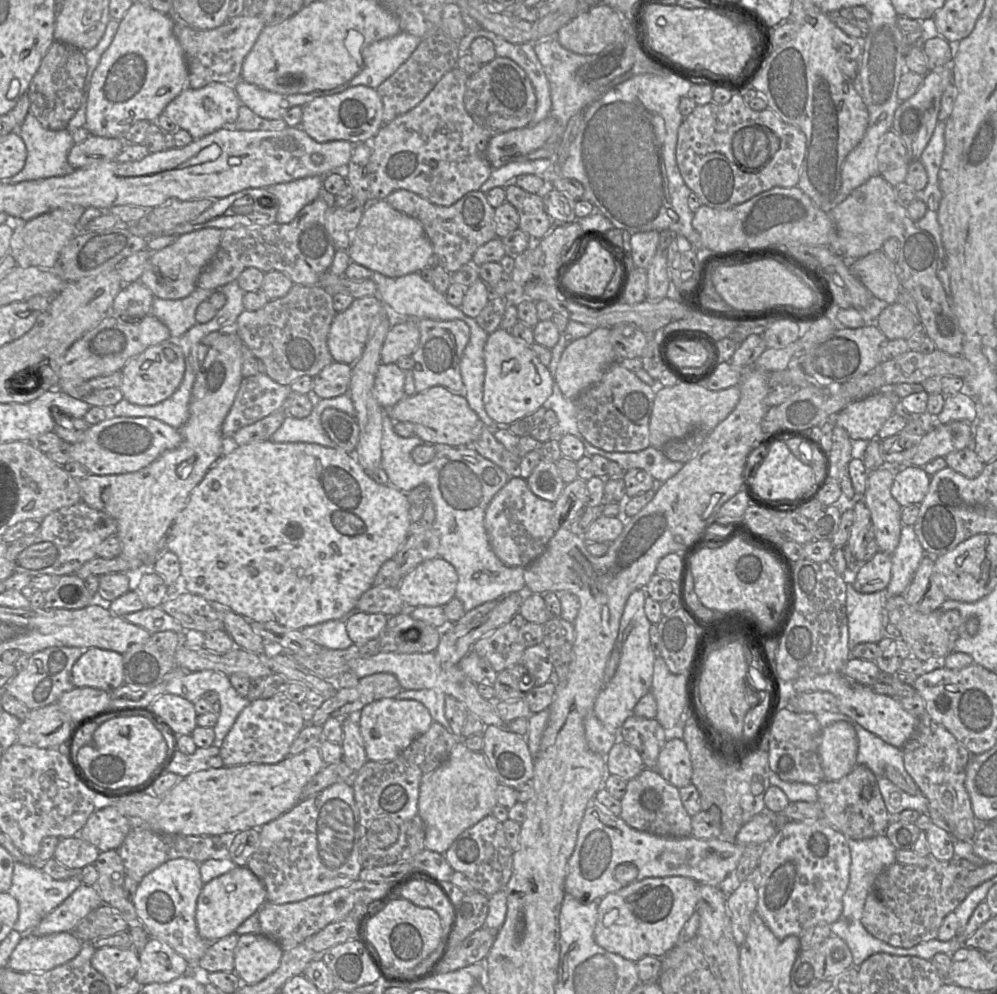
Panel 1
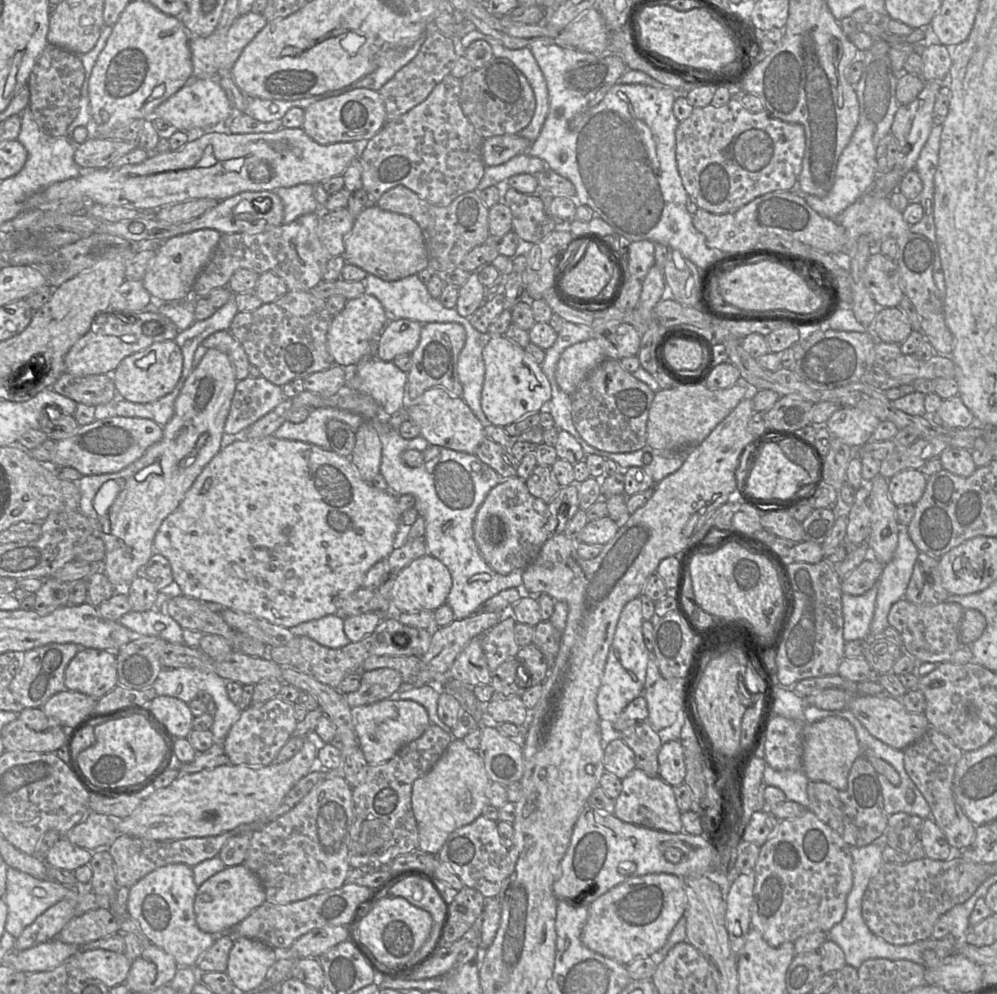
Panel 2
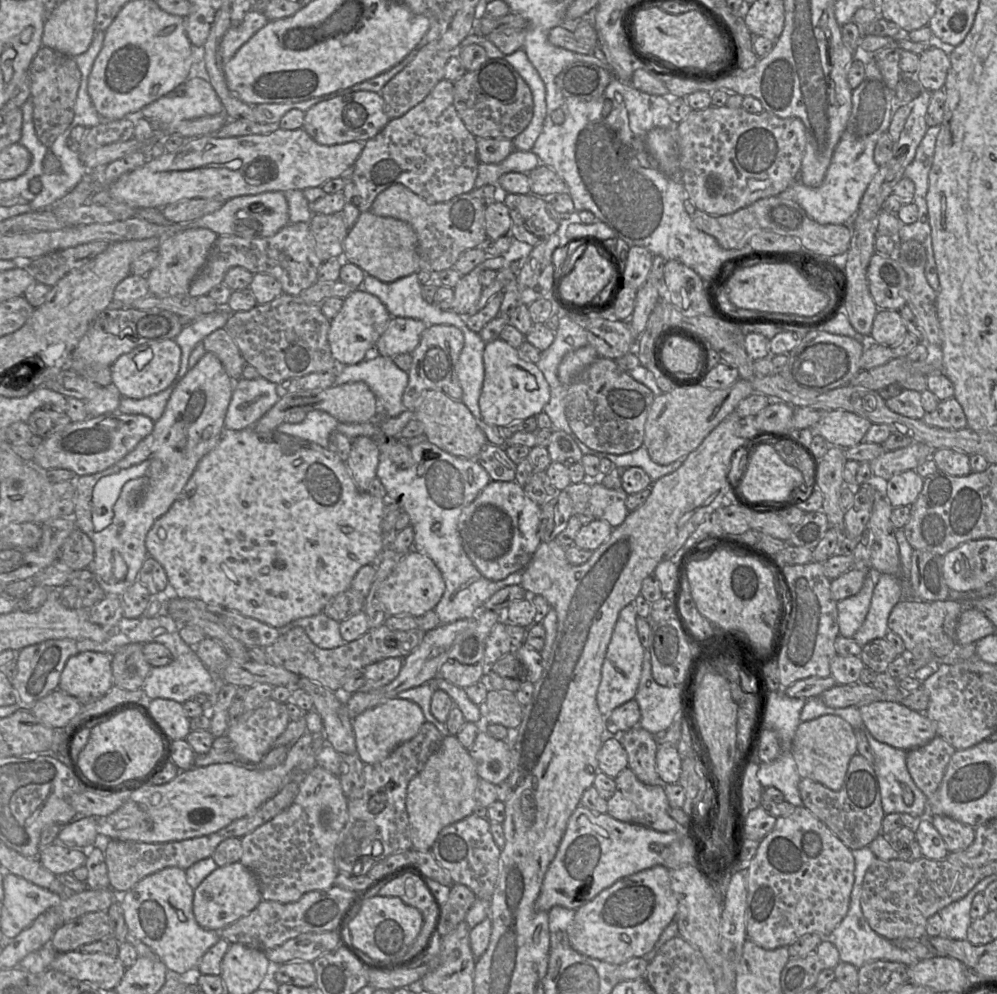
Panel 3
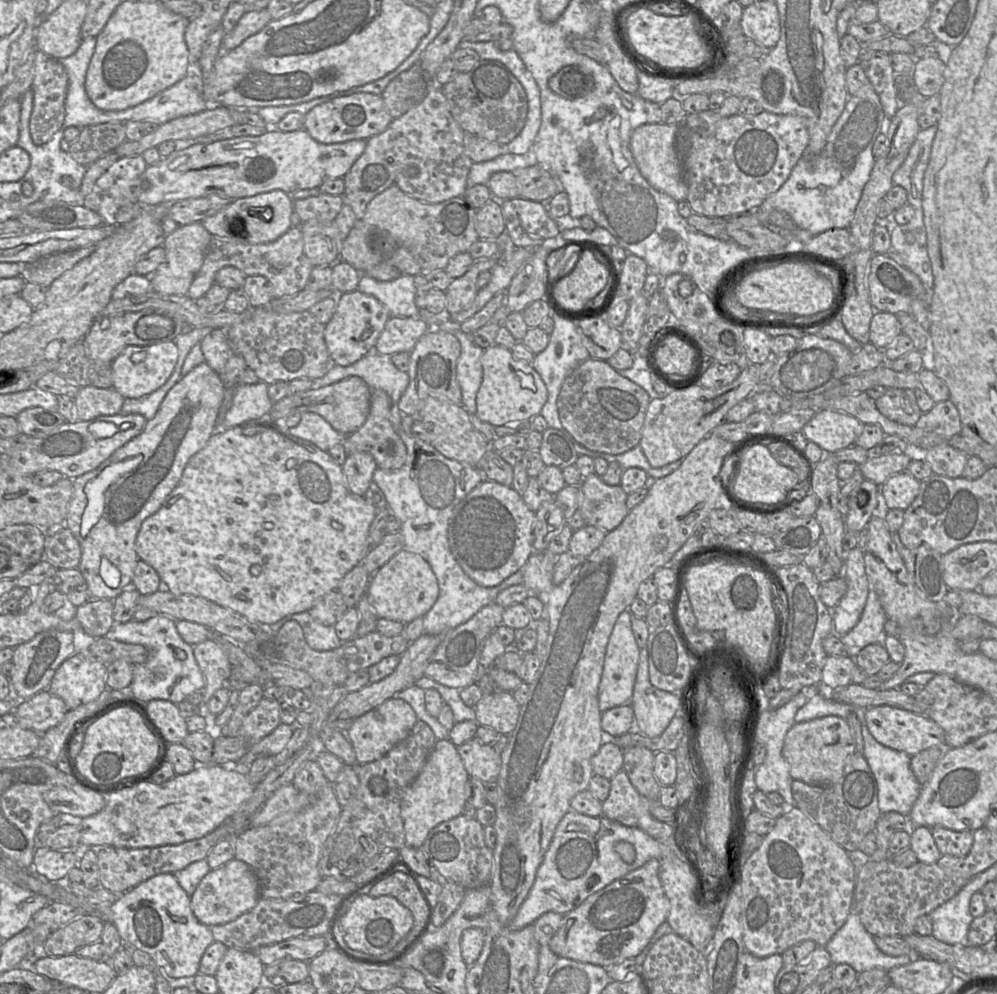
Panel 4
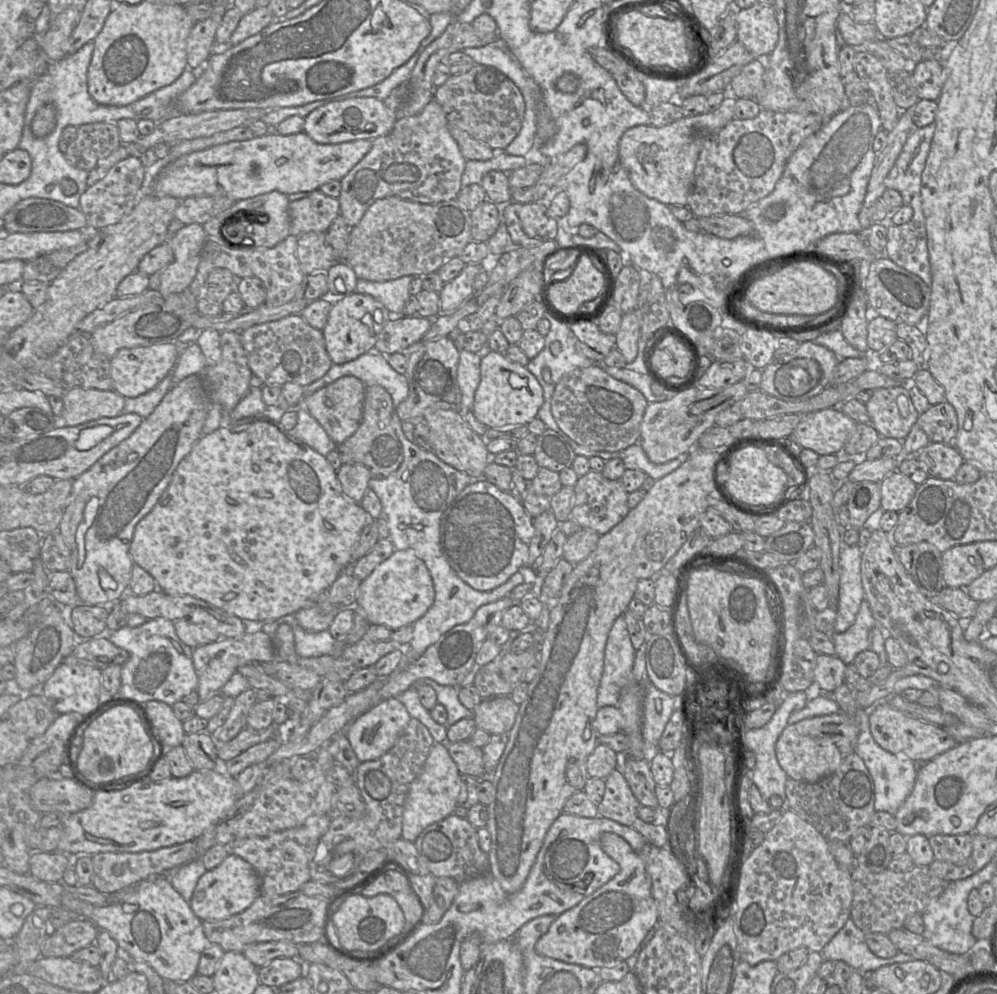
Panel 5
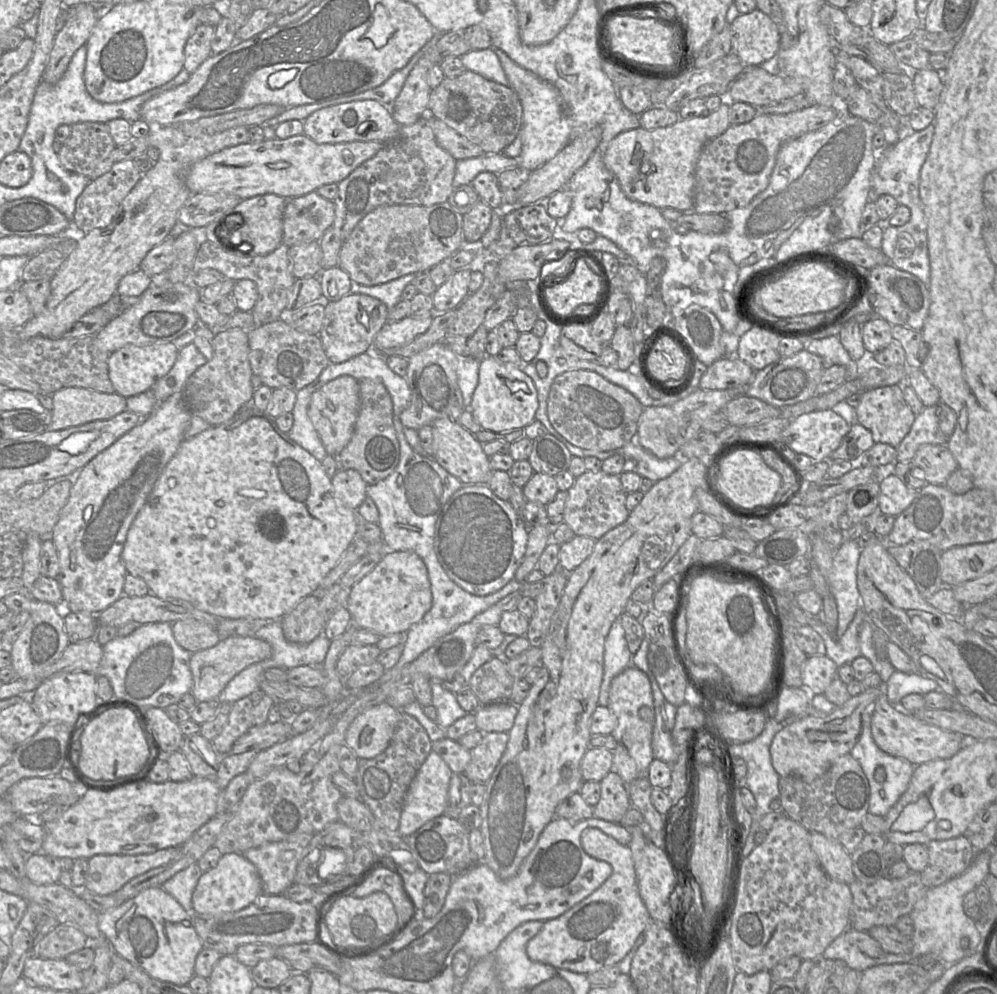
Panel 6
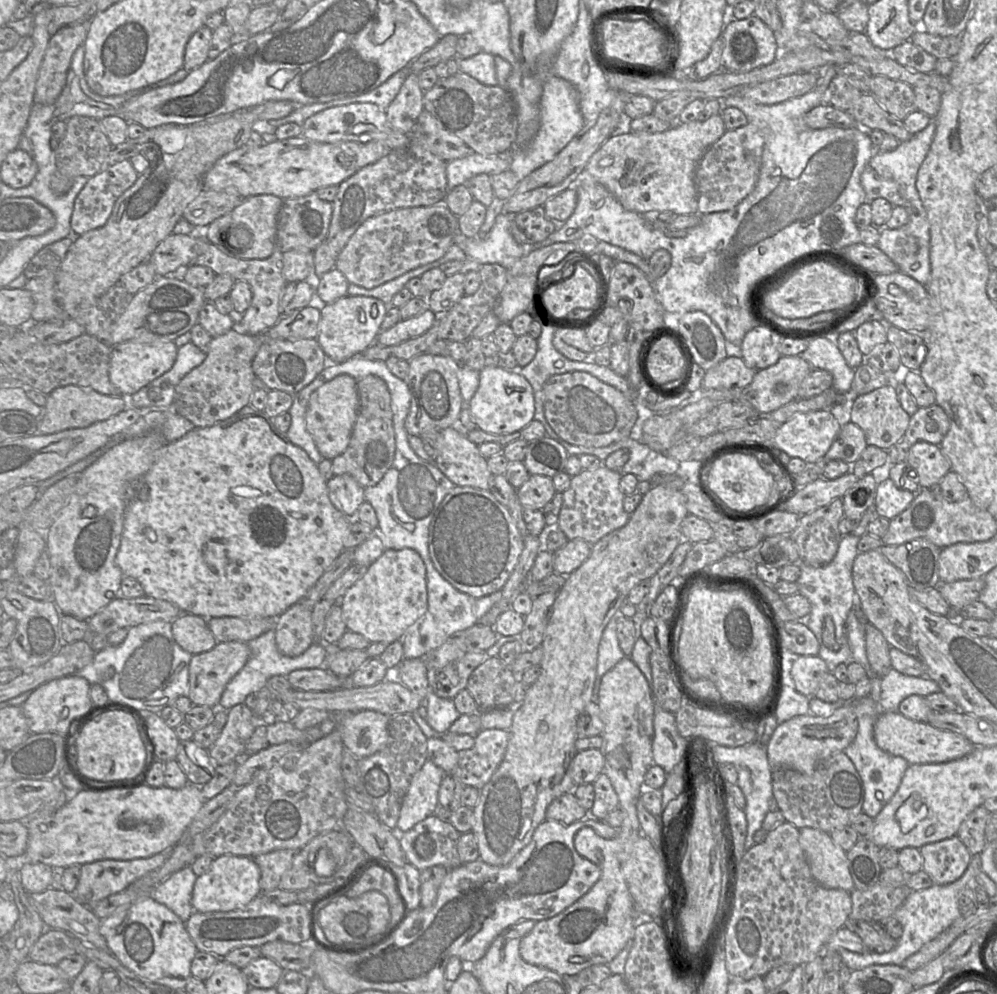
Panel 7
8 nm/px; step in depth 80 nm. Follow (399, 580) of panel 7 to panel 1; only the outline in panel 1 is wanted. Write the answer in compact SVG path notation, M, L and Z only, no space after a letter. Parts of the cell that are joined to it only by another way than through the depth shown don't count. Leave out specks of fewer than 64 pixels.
M442 557L426 560L401 580L398 590L408 609L446 605L456 593L458 574Z

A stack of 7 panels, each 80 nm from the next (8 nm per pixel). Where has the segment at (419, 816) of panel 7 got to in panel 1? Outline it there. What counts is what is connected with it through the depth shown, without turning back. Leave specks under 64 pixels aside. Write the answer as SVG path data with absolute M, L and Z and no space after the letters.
M459 740L448 758L420 783L418 811L425 826L425 848L444 854L458 836L491 814L497 805L499 782L482 751L472 751Z

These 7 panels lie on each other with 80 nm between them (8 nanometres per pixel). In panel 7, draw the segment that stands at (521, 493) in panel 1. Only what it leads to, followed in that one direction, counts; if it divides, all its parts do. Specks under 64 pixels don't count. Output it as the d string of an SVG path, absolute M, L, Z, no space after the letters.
M455 486L435 511L428 549L435 569L453 587L472 597L483 597L503 588L524 549L524 537L508 508L490 490Z

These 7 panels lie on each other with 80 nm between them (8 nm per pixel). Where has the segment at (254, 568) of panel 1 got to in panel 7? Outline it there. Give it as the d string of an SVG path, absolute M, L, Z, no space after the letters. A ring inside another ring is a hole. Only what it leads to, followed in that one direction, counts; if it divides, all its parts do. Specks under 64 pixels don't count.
M264 411L236 413L212 426L195 427L179 440L165 444L157 451L156 460L149 471L136 482L127 504L115 560L124 576L134 578L142 585L145 595L171 602L183 613L198 615L207 620L213 617L279 617L306 595L342 553L352 519L355 518L347 517L331 503L327 481L321 476L318 464L303 449L292 444L285 433L276 429L273 418ZM292 512L301 513L303 518L294 518Z

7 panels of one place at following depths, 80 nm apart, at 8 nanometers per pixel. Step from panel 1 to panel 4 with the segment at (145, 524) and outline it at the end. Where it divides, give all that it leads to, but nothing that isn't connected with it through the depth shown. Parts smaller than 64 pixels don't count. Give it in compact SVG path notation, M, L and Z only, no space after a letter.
M206 362L199 364L170 389L156 415L147 420L138 436L117 449L96 469L73 479L73 493L64 525L80 543L81 561L78 569L87 582L91 599L114 600L131 586L139 560L135 542L141 525L159 510L179 483L191 457L204 448L217 430L218 412L225 391L219 374Z

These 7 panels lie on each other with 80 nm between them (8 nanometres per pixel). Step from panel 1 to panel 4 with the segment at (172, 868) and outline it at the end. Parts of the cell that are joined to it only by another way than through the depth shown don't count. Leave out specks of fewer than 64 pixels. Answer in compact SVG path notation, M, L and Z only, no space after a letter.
M175 874L156 875L124 894L107 909L90 914L111 922L124 946L133 946L147 954L171 978L195 977L202 955L214 942L210 927L200 923L192 912L191 897L177 881Z

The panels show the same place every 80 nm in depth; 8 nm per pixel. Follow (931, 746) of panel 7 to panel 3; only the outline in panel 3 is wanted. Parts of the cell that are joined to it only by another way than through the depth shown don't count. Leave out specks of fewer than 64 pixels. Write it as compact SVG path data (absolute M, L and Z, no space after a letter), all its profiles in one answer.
M873 702L861 706L859 711L865 727L876 740L904 751L923 746L937 736L936 725L925 713L911 710L902 702Z

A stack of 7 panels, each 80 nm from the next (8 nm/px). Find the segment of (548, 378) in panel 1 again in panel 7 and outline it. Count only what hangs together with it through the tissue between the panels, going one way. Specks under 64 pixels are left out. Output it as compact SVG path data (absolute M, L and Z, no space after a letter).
M485 365L479 372L479 386L466 406L478 429L491 434L510 434L521 431L534 419L534 392L522 375Z

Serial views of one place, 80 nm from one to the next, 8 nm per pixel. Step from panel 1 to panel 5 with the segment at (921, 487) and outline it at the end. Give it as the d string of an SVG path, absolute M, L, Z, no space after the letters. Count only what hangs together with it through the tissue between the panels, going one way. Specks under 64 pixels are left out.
M894 471L880 483L881 509L885 512L901 512L913 499L918 486L906 475Z

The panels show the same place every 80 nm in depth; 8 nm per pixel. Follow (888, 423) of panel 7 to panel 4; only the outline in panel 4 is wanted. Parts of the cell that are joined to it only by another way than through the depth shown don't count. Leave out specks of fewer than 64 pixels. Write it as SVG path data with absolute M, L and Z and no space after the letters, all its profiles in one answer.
M887 388L885 394L875 400L875 405L889 420L907 426L914 426L923 413L912 389Z

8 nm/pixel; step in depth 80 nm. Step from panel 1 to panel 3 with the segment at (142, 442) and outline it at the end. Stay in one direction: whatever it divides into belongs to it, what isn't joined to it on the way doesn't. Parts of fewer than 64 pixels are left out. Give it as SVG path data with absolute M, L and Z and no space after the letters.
M115 412L88 417L82 422L71 422L60 431L44 438L35 452L32 463L42 471L61 468L71 470L77 477L95 474L123 459L153 431L153 428L154 422L140 414Z

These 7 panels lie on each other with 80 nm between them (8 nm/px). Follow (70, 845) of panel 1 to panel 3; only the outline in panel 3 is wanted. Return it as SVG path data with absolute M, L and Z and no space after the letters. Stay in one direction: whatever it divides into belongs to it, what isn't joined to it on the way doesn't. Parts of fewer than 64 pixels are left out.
M50 844L40 848L38 859L44 868L59 876L84 866L87 855L85 848L69 848L61 844Z

